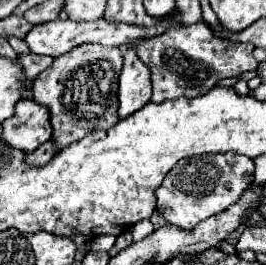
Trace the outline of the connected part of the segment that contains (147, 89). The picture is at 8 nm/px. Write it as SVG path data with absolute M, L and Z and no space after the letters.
M125 51L123 71L119 77L119 117L139 111L151 101L151 73L147 65L135 55L135 51Z

